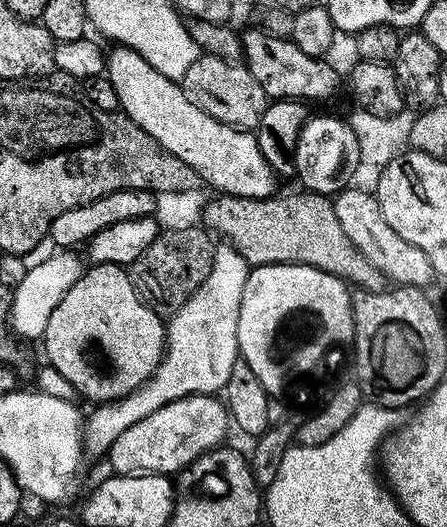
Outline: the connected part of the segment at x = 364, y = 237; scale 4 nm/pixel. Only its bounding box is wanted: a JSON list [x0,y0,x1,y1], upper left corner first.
[333,186,429,286]

